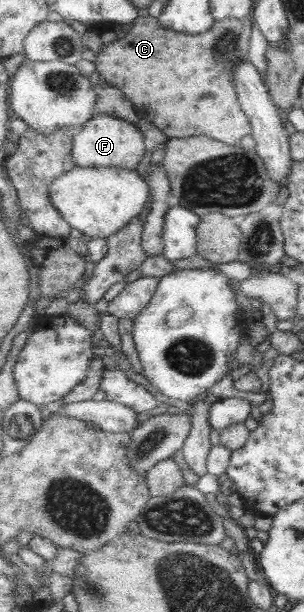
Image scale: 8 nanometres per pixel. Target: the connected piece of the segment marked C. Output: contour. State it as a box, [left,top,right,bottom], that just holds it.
[94,16,253,146]

